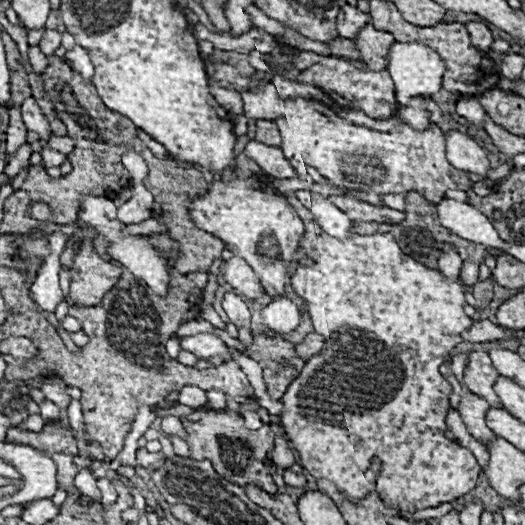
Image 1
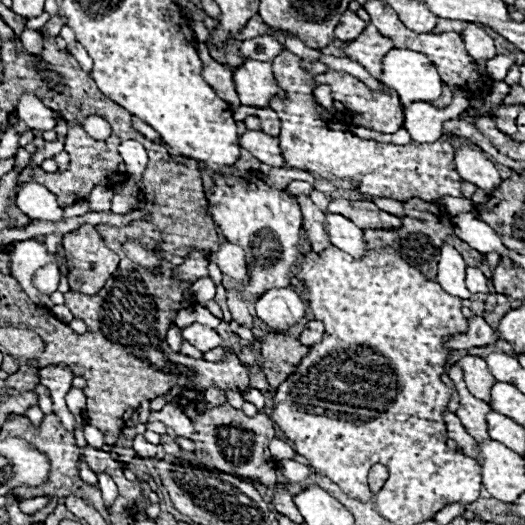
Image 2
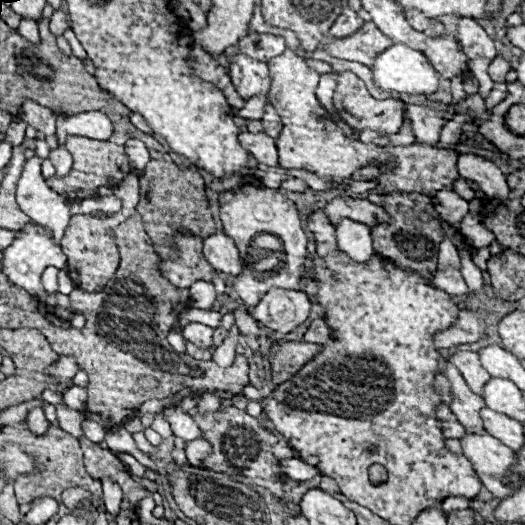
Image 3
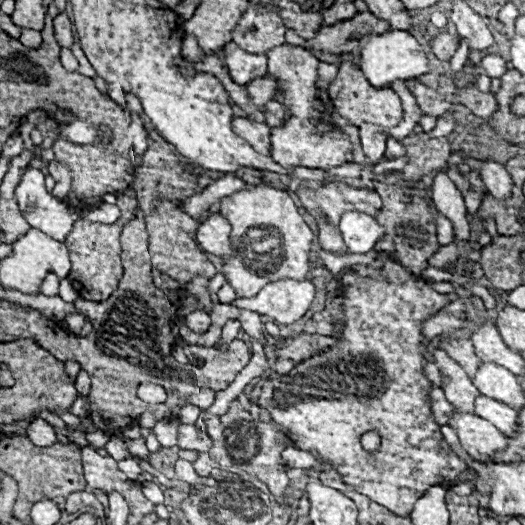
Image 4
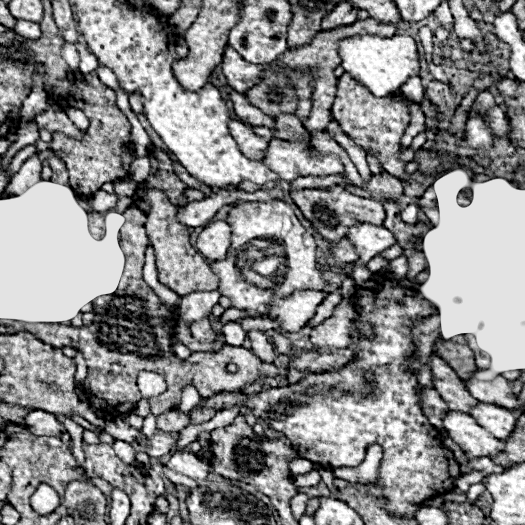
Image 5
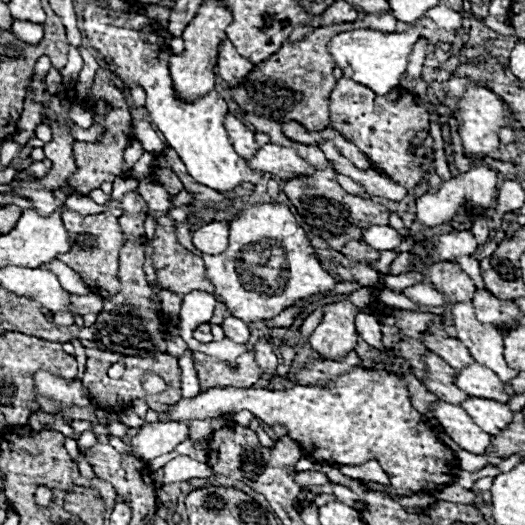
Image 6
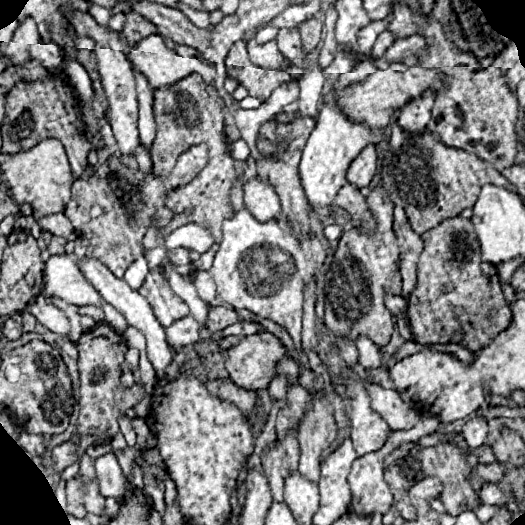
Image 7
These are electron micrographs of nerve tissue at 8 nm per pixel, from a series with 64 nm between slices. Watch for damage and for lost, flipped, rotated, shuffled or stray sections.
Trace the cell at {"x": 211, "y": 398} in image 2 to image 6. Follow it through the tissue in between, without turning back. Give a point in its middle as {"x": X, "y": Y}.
{"x": 200, "y": 430}

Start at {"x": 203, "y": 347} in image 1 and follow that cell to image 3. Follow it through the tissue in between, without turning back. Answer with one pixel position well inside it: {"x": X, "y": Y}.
{"x": 202, "y": 336}

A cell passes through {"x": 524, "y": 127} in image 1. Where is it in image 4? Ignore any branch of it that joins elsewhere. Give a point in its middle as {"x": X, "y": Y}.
{"x": 521, "y": 106}

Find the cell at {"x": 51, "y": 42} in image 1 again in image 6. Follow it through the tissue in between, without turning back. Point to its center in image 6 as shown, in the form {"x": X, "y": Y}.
{"x": 62, "y": 3}

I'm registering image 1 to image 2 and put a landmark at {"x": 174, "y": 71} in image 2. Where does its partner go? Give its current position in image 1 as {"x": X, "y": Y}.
{"x": 177, "y": 81}

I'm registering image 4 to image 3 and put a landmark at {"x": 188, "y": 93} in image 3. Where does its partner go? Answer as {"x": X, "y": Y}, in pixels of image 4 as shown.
{"x": 186, "y": 83}

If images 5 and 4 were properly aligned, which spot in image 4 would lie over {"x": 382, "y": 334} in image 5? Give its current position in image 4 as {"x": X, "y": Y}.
{"x": 380, "y": 324}

